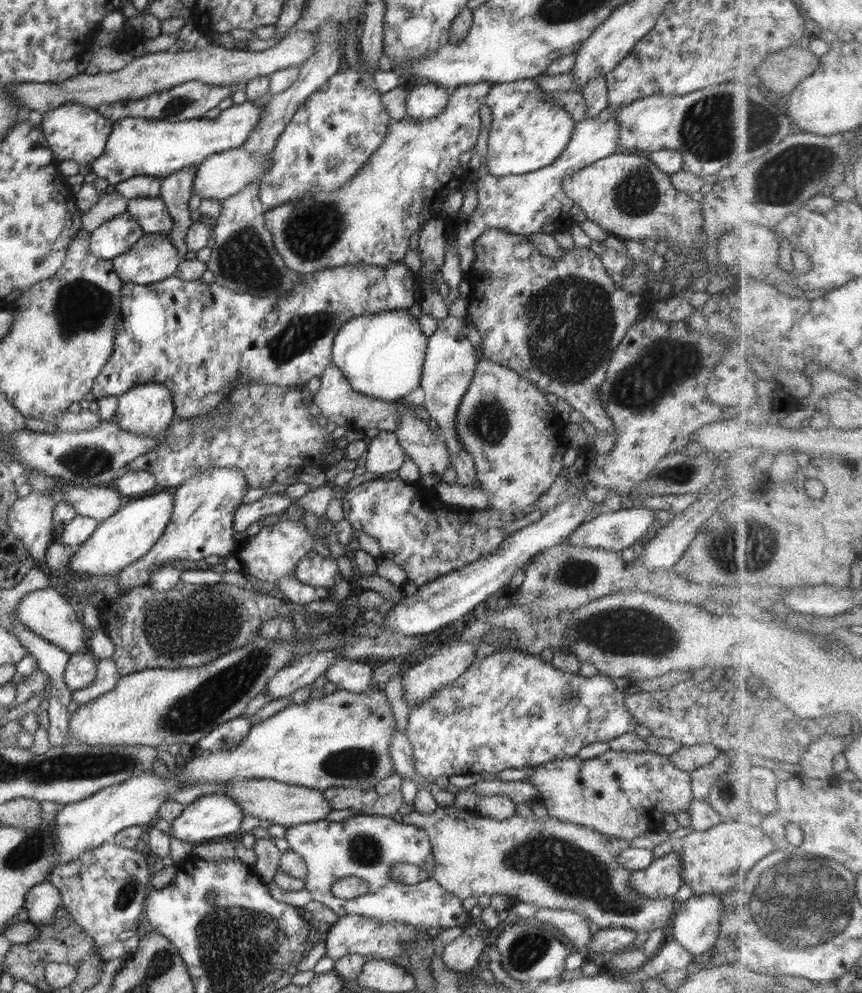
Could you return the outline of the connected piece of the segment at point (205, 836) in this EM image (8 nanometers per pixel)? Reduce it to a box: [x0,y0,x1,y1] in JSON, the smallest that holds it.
[168,794,244,844]

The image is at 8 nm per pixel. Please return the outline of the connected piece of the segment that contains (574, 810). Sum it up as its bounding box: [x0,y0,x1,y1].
[524,749,693,841]

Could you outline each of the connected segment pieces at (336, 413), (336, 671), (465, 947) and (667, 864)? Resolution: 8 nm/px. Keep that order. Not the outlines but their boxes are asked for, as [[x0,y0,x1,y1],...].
[[313,361,402,432],[324,660,386,694],[441,935,490,972],[630,851,682,897]]

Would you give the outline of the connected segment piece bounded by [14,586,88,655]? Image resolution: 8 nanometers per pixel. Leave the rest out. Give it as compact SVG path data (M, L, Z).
M48 586L48 588L42 588L36 590L36 592L30 592L22 598L22 602L14 608L18 619L42 639L51 642L57 648L66 652L68 655L81 653L82 648L88 646L86 642L86 630L84 630L84 623L81 619L76 617L76 611L72 607L72 604L66 600L66 597L60 594L60 591L54 590L54 588Z

